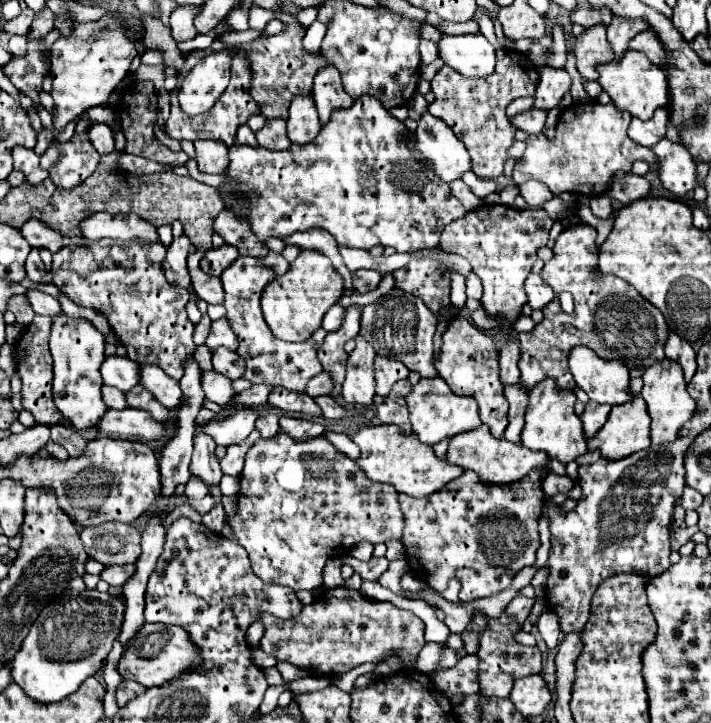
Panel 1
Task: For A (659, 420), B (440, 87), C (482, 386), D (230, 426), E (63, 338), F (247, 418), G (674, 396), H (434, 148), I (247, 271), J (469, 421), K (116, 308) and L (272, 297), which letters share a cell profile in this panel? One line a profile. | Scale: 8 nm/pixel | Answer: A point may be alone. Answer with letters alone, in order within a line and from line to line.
A G
B
C
D F
E
H
I
J
K
L

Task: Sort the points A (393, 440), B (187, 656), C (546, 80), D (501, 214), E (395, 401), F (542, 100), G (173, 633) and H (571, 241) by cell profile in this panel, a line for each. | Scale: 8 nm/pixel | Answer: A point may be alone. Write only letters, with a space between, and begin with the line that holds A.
A
B G
C F
D
E
H

